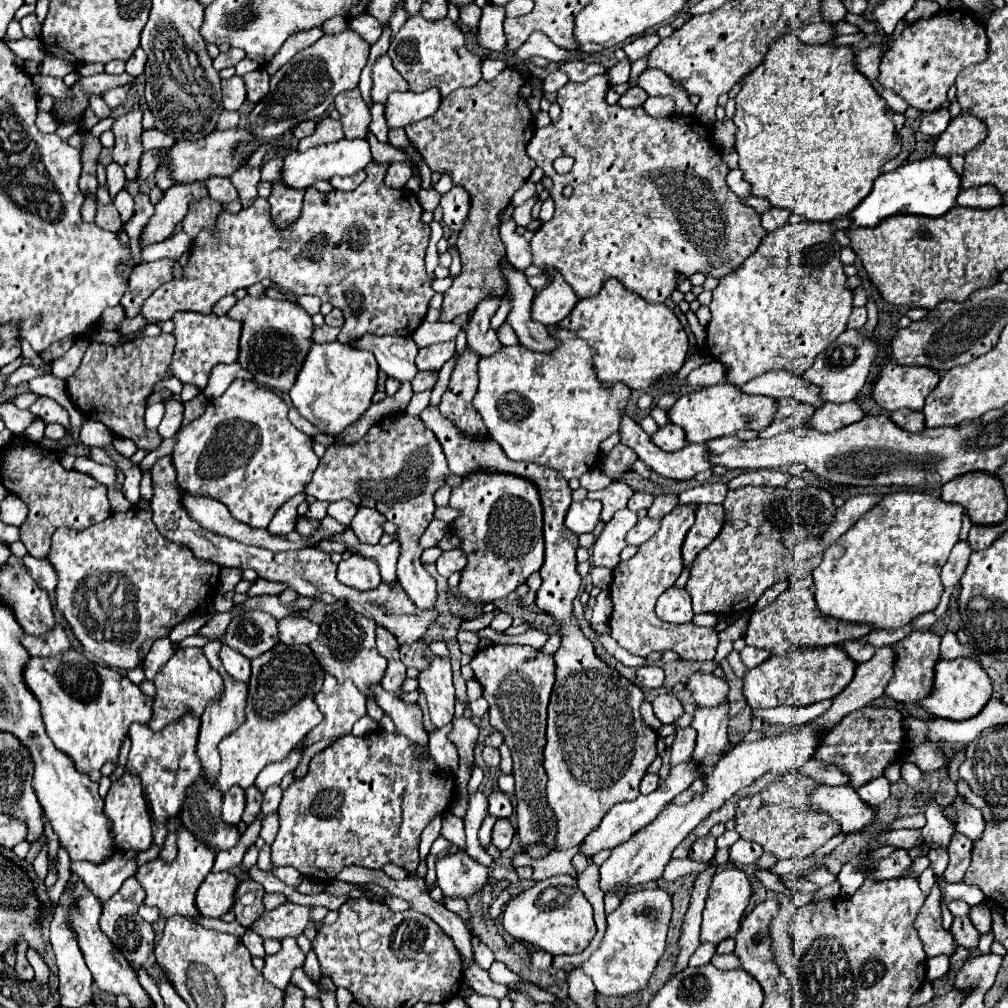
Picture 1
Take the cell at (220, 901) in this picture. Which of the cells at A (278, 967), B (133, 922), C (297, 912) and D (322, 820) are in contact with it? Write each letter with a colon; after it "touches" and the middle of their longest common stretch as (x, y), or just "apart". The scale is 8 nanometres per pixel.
A: apart
B: apart
C: apart
D: apart

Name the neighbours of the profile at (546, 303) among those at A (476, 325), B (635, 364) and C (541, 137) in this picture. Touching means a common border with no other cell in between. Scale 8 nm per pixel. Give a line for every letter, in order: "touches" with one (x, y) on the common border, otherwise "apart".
A: apart
B: touches (570, 312)
C: touches (563, 280)

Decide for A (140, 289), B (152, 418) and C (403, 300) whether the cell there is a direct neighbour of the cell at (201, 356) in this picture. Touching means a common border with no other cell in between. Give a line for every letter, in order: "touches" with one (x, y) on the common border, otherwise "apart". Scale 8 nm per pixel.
A: apart
B: apart
C: touches (190, 311)

